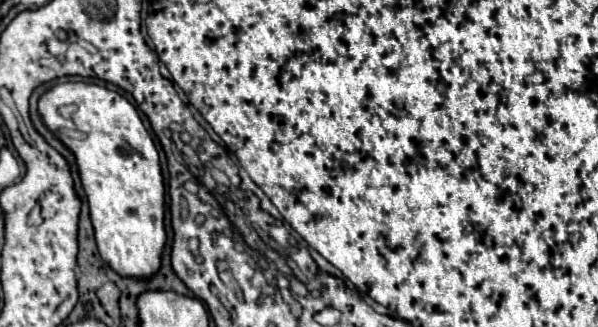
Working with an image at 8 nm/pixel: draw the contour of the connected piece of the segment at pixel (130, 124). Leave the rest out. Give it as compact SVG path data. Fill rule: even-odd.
M60 83L38 99L38 115L44 125L74 153L84 193L88 197L90 221L94 225L100 257L124 277L150 277L160 267L160 253L166 243L164 231L164 179L154 141L142 125L138 111L120 93L94 83ZM64 109L76 109L64 117Z

